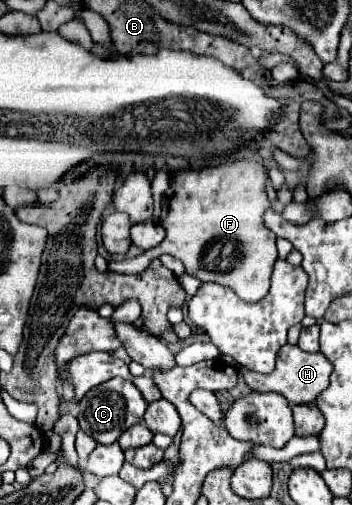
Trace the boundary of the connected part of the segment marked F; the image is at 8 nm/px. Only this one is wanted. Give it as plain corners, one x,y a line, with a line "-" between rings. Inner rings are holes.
248,159
224,161
220,165
202,169
174,171
159,218
166,231
164,241
154,249
140,253
138,257
110,261
108,269
116,273
136,275
140,271
146,271
152,259
168,253
184,263
188,275
200,281
232,287
232,291
242,301
260,301
270,289
272,265
278,259
276,235
272,235
272,231
268,231
262,221
264,211
270,207
264,191
264,181
264,167

